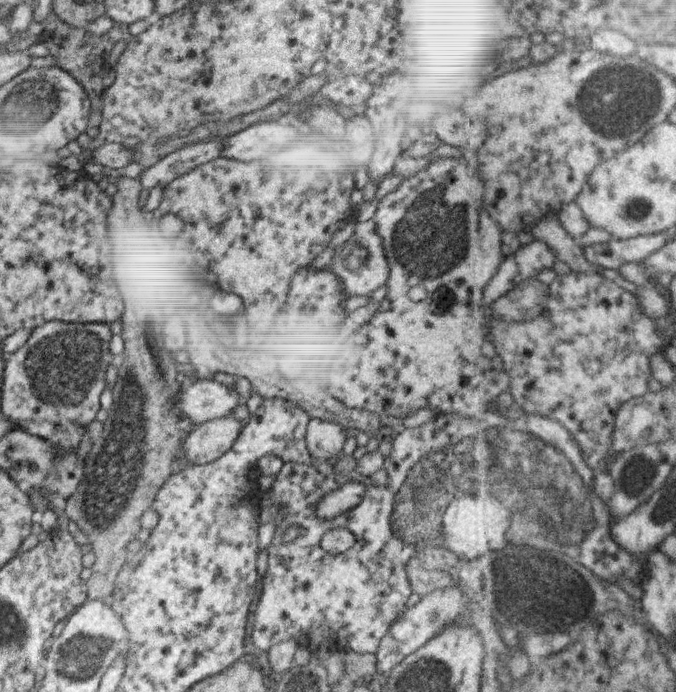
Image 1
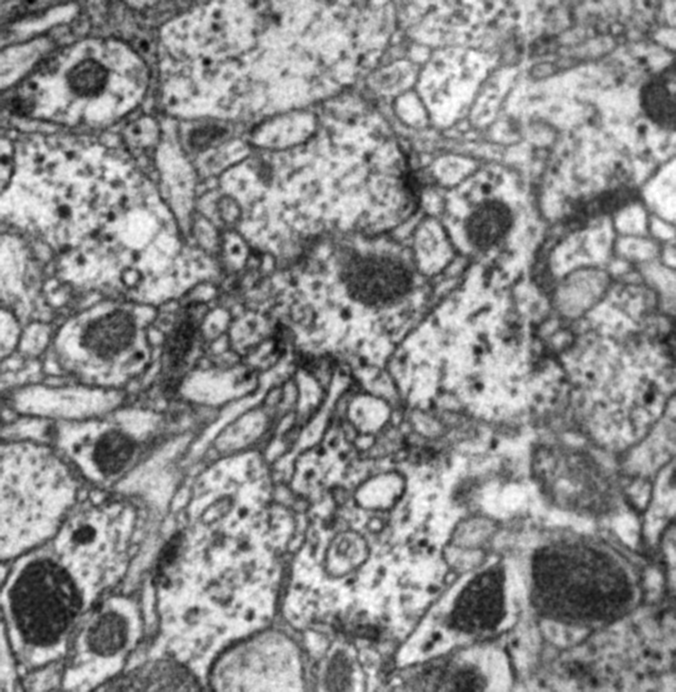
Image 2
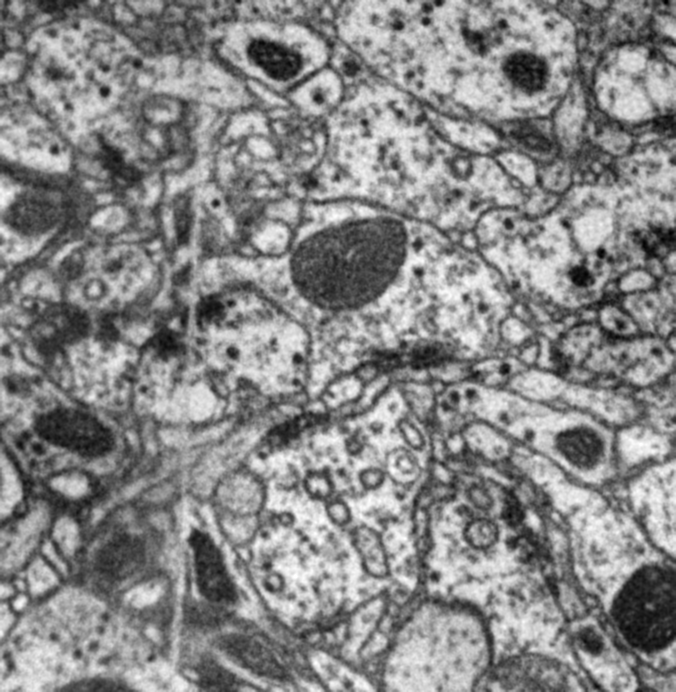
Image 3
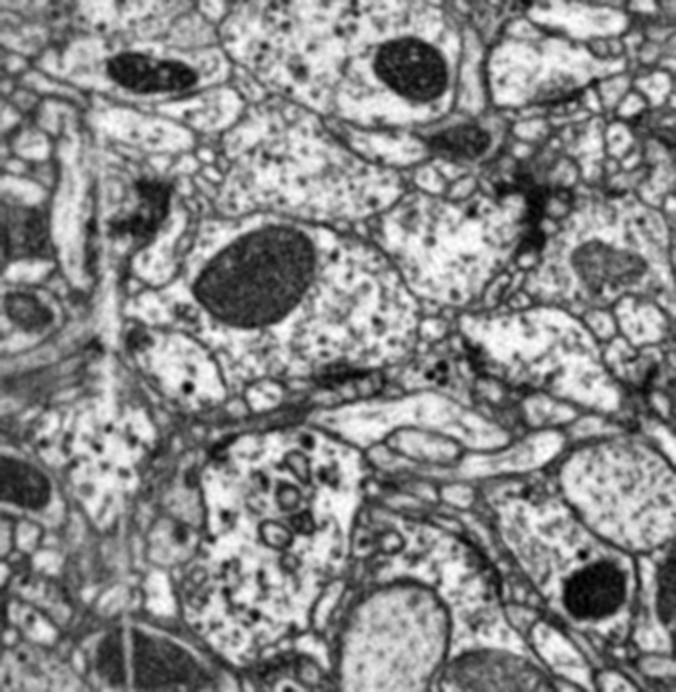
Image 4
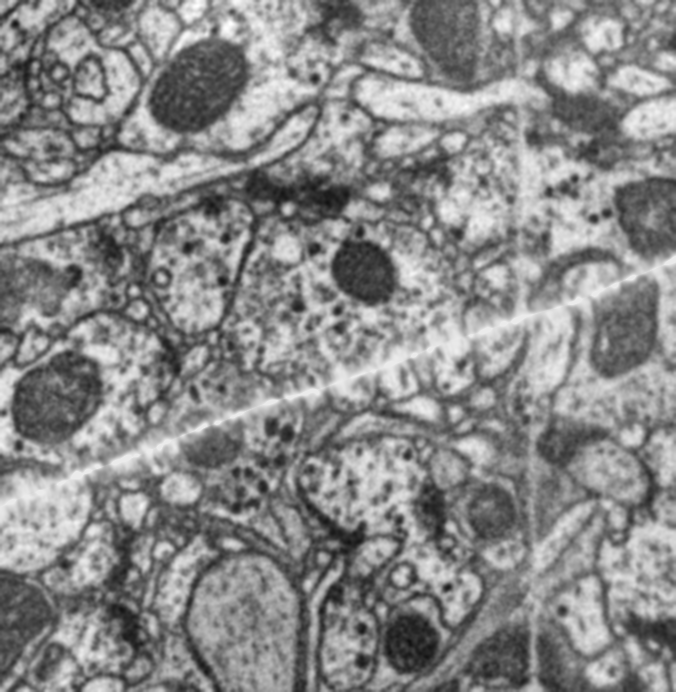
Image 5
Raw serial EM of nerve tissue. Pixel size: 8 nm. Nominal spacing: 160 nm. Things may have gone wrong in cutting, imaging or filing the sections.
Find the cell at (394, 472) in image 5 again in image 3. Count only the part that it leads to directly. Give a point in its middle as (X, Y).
(311, 576)

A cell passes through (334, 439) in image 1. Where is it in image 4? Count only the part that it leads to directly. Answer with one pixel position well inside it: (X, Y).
(263, 396)

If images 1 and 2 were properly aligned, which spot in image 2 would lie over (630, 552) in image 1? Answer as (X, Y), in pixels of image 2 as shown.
(671, 548)

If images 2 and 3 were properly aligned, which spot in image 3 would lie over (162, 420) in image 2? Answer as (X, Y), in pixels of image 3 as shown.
(551, 418)

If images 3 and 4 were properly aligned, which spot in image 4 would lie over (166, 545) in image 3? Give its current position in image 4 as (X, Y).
(110, 578)

